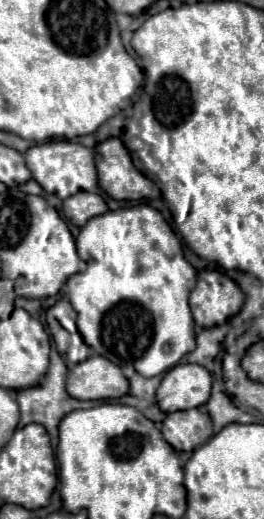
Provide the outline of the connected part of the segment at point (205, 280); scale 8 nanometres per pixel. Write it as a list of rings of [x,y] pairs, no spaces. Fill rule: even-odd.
[[[203,270],[199,272],[189,304],[195,324],[201,328],[211,328],[225,324],[231,316],[235,316],[241,310],[243,300],[245,294],[229,276],[217,270]]]

